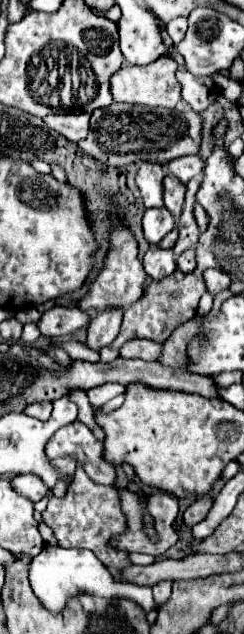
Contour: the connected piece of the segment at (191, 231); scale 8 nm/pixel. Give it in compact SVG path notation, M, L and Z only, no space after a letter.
M197 178L191 180L191 182L187 182L185 206L183 206L183 212L179 216L179 240L173 246L175 256L179 256L187 248L193 248L197 244L197 240L199 240L199 228L197 228L197 222L195 222L195 216L193 216L195 194L197 194L199 186L201 186L201 180L197 180Z

